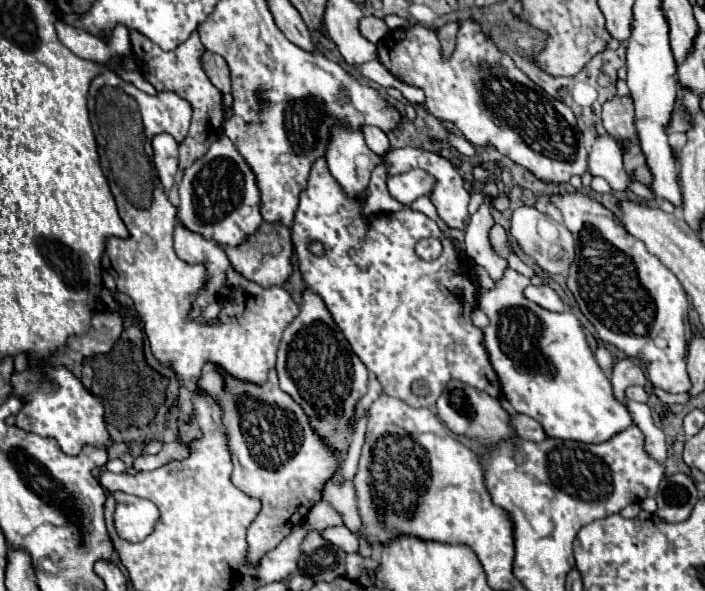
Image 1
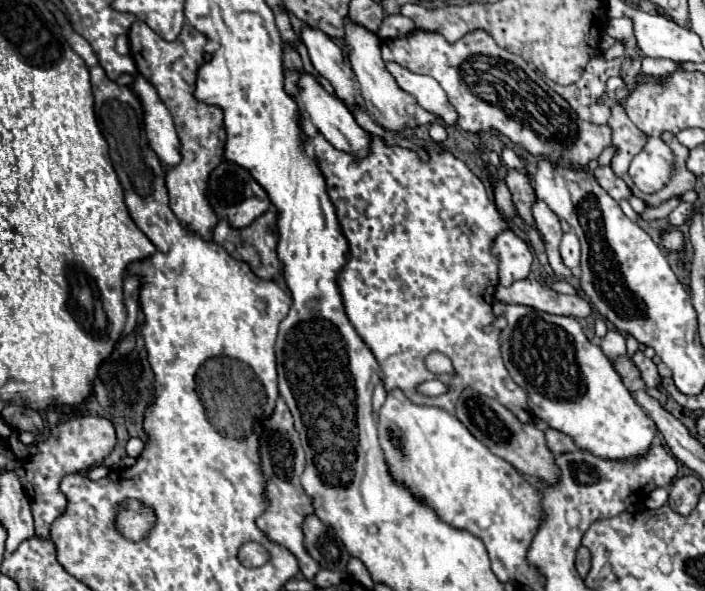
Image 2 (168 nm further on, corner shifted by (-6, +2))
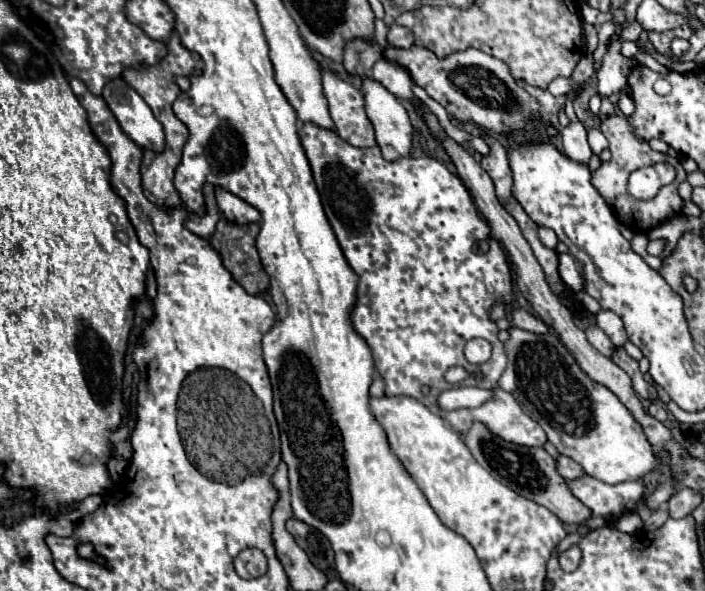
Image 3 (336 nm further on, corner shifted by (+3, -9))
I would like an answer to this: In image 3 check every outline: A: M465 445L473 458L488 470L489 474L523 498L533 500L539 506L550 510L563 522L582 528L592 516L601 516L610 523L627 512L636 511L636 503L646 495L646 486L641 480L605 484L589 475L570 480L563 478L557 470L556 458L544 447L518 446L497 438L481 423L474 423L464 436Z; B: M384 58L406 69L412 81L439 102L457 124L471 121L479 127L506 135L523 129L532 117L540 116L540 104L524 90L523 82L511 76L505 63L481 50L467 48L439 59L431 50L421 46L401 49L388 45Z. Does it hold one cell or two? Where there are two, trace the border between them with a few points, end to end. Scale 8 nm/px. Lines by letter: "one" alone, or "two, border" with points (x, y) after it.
A: two, border (568, 481), (569, 490), (592, 515)
B: one

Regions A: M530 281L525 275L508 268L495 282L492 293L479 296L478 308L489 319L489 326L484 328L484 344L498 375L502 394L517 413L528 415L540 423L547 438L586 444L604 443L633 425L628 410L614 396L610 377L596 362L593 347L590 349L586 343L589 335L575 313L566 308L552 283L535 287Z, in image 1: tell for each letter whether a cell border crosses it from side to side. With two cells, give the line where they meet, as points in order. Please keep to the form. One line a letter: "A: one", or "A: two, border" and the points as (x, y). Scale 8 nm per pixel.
A: two, border (530, 285), (522, 292), (529, 301), (548, 310), (558, 312), (566, 308)

